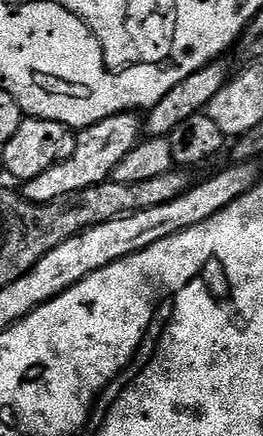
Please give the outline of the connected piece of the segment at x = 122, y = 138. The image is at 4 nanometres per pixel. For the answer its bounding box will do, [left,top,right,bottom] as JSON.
[22,113,142,203]

